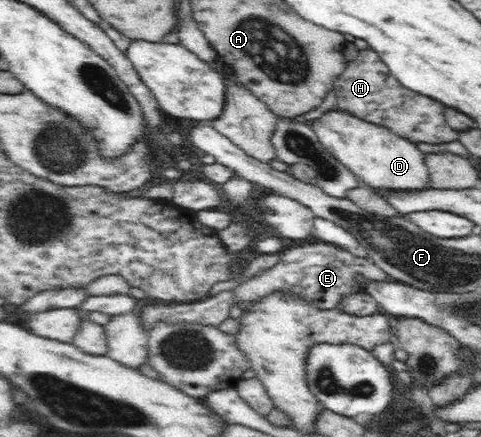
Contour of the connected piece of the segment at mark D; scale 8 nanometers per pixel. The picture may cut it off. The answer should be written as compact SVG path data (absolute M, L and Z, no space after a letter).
M333 107L312 121L311 129L327 151L346 165L366 187L382 193L415 193L429 188L424 152L413 142L394 134L378 123L366 122Z

